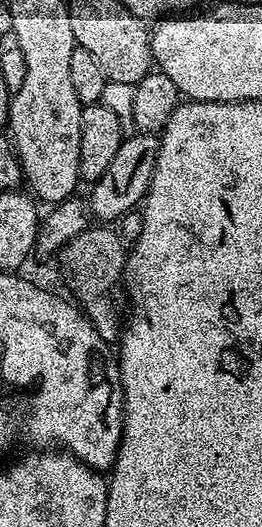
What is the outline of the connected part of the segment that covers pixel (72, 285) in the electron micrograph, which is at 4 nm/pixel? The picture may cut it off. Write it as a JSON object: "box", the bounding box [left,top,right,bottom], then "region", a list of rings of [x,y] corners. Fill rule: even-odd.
{"box":[60,224,127,344],"region":[[[96,224],[96,227],[91,226],[81,229],[78,236],[74,240],[70,240],[63,247],[60,253],[60,261],[62,260],[62,270],[64,272],[64,280],[72,292],[71,297],[75,300],[76,304],[80,307],[85,315],[91,320],[95,326],[95,331],[102,340],[106,340],[110,344],[117,343],[122,333],[123,325],[123,312],[120,312],[120,304],[116,296],[118,290],[118,282],[123,279],[127,269],[127,245],[123,244],[121,238],[112,230],[113,227]]]}

